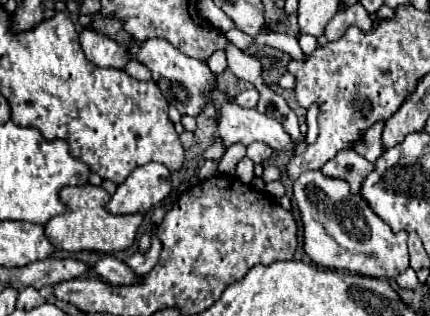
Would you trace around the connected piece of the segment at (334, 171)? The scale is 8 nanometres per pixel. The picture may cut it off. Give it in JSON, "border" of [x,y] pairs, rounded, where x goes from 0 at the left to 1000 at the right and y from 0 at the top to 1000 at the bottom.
{"border":[[[800,472],[763,509],[747,541],[763,560],[805,566],[819,592],[819,611],[833,611],[837,579],[851,566],[851,554],[865,541],[865,528],[870,528],[870,516],[851,509],[823,472]]]}

